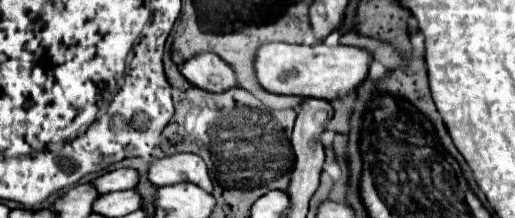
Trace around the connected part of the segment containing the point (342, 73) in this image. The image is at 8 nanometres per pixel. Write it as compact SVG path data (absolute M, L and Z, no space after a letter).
M267 43L257 49L255 75L259 85L277 95L297 95L315 99L335 99L353 91L365 77L371 65L371 55L357 47L327 47L319 43L317 47L307 45L287 45L287 43Z

